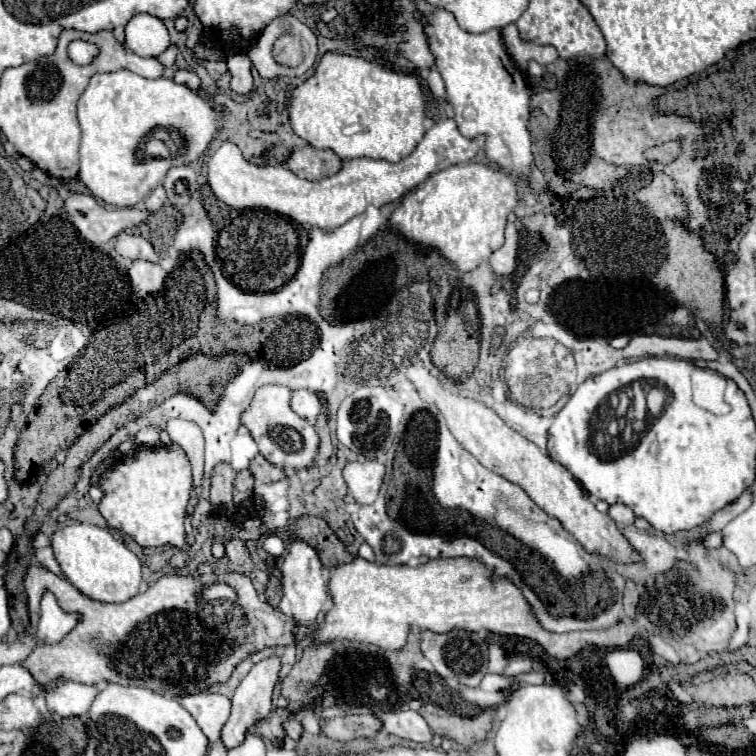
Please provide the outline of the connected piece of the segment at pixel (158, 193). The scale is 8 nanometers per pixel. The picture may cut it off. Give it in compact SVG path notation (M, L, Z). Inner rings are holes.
M157 186L147 198L145 198L145 210L147 212L157 212L161 206L163 206L163 202L165 202L165 188L163 186Z

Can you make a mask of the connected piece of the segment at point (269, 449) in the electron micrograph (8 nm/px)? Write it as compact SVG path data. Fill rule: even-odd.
M263 386L257 390L251 406L243 412L241 422L251 430L253 440L259 446L259 452L275 464L277 468L293 468L305 470L315 464L315 456L319 450L319 436L315 426L297 416L291 406L291 390L285 386Z

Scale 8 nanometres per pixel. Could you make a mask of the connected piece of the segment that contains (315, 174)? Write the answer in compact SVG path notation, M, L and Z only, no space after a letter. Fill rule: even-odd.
M305 146L293 150L287 160L287 168L305 180L321 180L341 170L341 158L333 150L319 150Z

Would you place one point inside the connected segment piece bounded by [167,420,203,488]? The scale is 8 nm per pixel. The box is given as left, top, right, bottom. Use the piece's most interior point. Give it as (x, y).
(187, 435)

